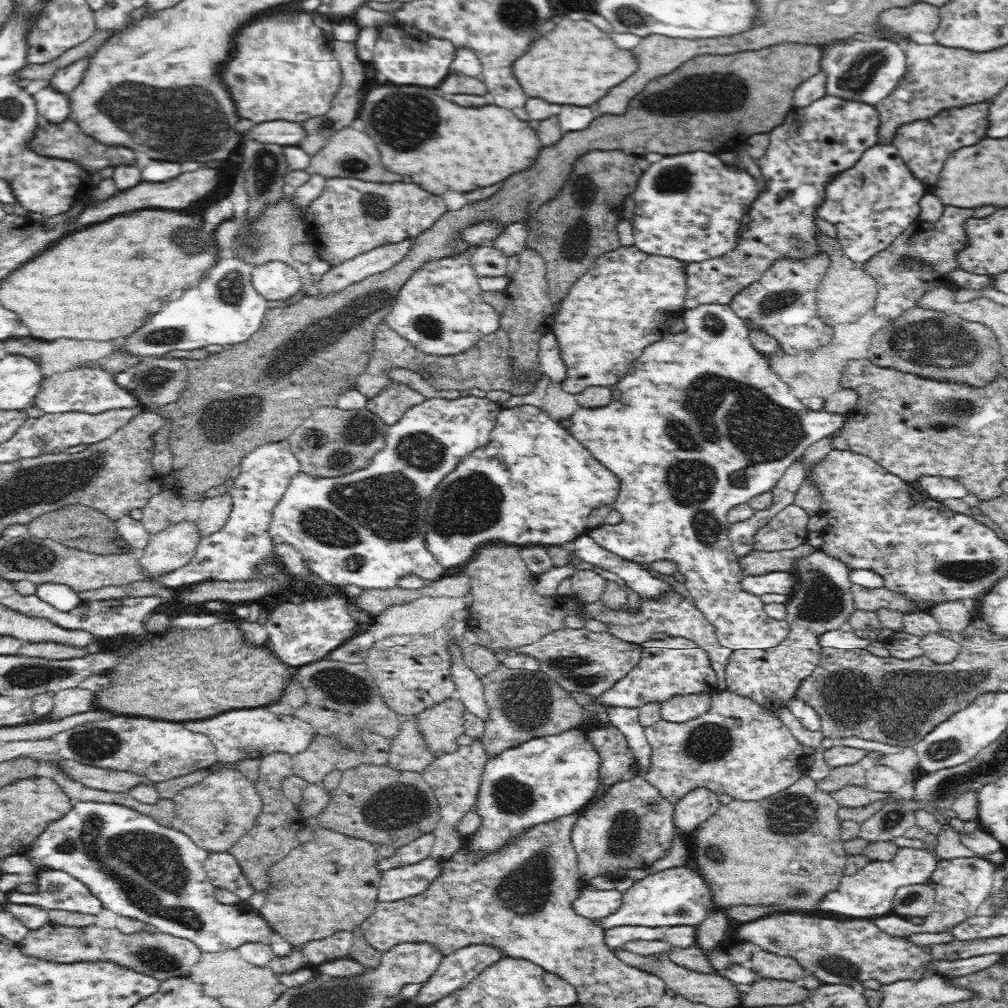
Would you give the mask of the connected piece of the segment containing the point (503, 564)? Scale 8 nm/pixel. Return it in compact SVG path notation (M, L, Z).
M492 542L476 548L476 554L472 556L464 567L464 572L469 576L471 594L474 596L467 616L469 635L475 642L496 652L496 648L508 648L508 654L512 647L521 647L540 640L545 634L563 629L564 618L570 614L582 612L582 605L591 603L601 598L605 590L607 580L593 570L576 570L570 577L572 581L572 594L568 596L542 596L537 593L535 584L538 575L534 574L524 562L520 552L521 547L508 543Z

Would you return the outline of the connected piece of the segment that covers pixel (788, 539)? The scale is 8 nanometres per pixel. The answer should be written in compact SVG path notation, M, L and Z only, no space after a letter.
M795 504L787 506L756 532L754 548L772 552L780 548L792 550L806 543L808 520L810 516L804 509Z

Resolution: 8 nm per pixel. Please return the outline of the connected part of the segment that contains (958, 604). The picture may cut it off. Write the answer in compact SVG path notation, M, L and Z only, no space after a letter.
M958 599L950 602L935 603L927 611L938 621L941 630L948 630L952 634L962 634L973 619L974 600Z

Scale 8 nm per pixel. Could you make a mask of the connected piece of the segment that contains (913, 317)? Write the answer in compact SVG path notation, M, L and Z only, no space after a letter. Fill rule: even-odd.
M920 306L908 308L890 326L882 327L874 334L870 360L882 368L915 374L924 379L963 383L973 388L982 388L1006 375L1000 344L992 328L987 324L965 322L950 312ZM892 330L896 332L896 350L902 350L902 356L892 350Z

